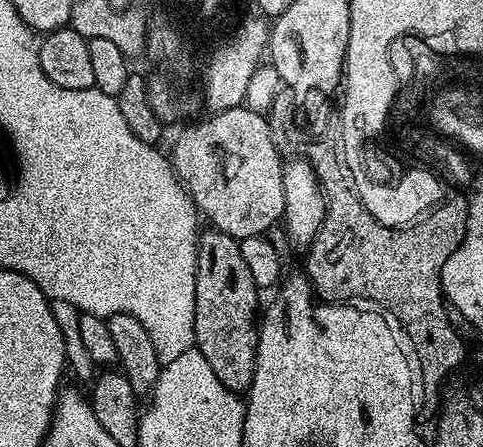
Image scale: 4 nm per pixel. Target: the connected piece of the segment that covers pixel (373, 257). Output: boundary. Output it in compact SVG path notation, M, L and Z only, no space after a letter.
M314 147L314 151L310 151L305 158L309 159L313 165L314 172L322 182L322 191L326 194L326 216L316 237L304 251L306 255L304 274L309 279L315 296L327 303L375 299L379 303L375 303L379 308L389 312L404 335L406 330L405 338L408 343L410 338L409 346L412 348L412 355L420 372L420 391L421 394L422 391L426 394L423 399L421 396L421 406L423 403L428 410L437 412L440 407L438 386L445 381L449 371L456 370L466 359L466 343L462 340L461 333L454 328L453 321L450 320L451 312L448 310L447 300L438 300L437 283L438 269L442 261L446 259L450 251L453 251L454 244L458 243L466 232L467 217L463 210L463 203L455 200L453 203L445 204L441 211L435 211L430 219L418 224L413 230L383 230L376 224L376 217L372 217L372 213L363 206L358 207L358 203L354 203L354 195L350 195L350 175L346 175L346 163L342 163L342 155L334 155L334 147Z

